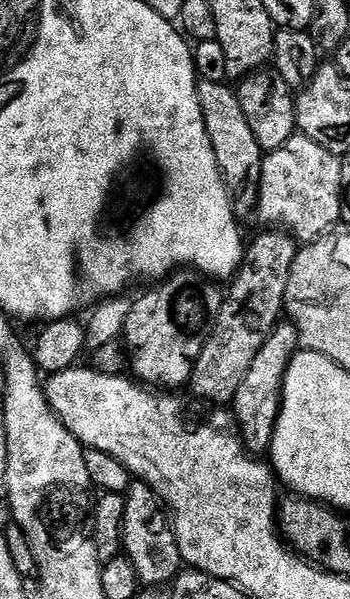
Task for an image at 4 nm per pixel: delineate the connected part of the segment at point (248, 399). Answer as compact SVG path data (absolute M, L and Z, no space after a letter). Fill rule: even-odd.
M282 320L274 327L267 343L263 343L259 355L255 355L255 360L251 362L251 367L247 370L247 376L243 378L239 391L235 391L231 412L237 422L241 441L254 455L265 455L270 452L277 420L281 414L281 396L285 386L287 367L297 352L299 352L297 329L292 321Z

